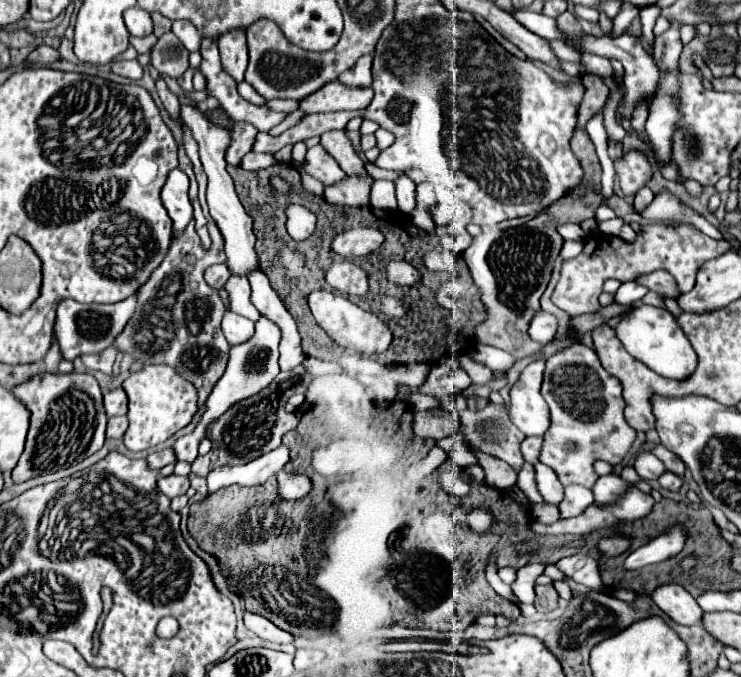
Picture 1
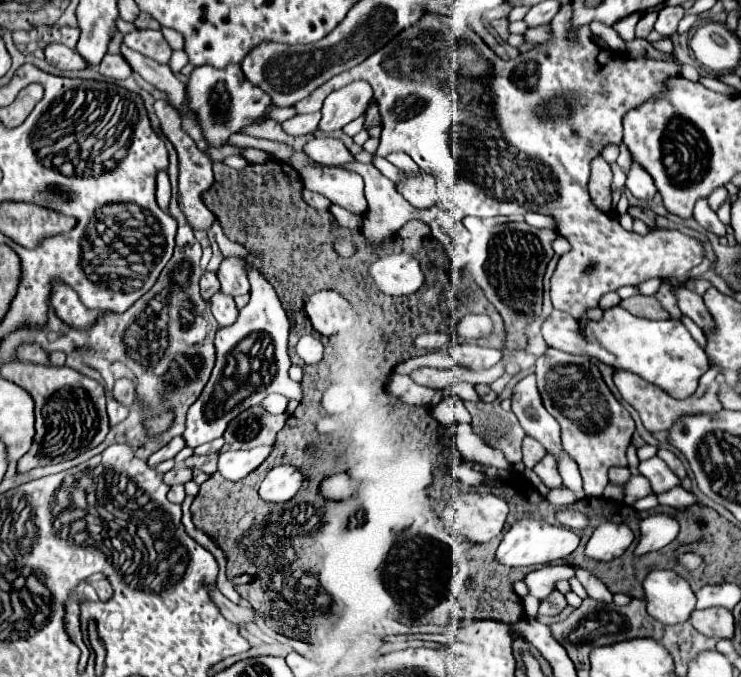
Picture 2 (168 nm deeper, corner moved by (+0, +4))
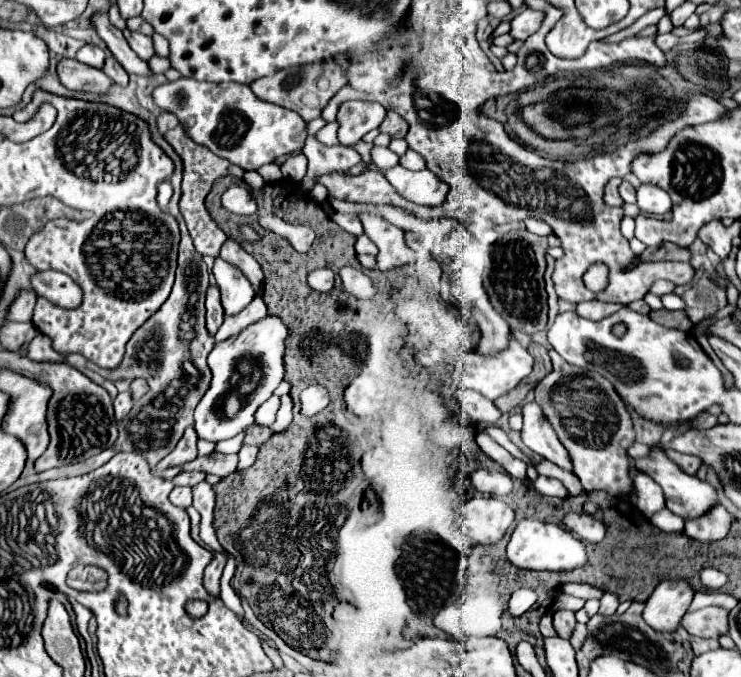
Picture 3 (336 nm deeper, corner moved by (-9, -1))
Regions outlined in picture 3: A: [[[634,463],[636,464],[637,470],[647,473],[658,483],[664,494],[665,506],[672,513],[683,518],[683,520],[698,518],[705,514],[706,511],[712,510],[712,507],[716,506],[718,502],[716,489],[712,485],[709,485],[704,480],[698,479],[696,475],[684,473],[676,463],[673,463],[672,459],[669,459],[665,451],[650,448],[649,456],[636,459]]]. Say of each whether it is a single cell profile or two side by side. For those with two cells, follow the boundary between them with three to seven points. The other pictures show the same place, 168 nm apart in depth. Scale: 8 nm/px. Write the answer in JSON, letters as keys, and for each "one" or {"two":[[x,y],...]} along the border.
{"A":"one"}

